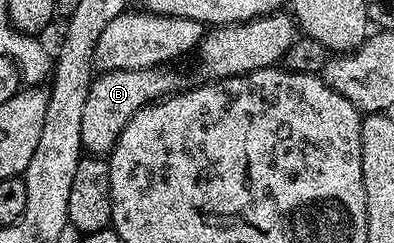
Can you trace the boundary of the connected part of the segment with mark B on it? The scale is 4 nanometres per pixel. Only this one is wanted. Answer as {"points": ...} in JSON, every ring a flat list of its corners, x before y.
{"points":[[268,21,222,30,186,59,168,59,151,65,105,63,95,68,83,93,77,134,80,154,97,161,104,160,113,154,127,125,139,113,191,92,202,91,219,81,268,68,283,44,281,31,276,25,276,22]]}

